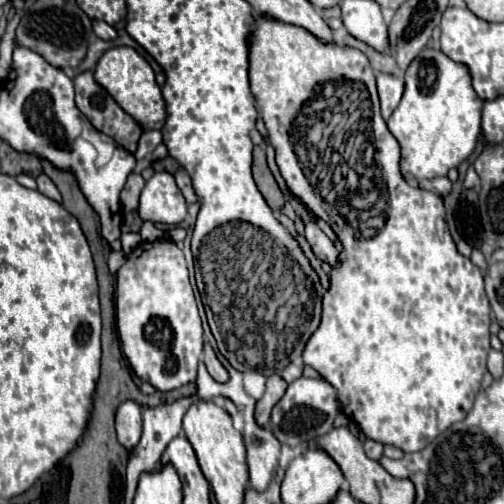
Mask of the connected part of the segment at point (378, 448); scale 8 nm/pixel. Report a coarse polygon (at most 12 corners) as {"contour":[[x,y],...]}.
{"contour":[[365,439],[363,447],[371,459],[379,461],[383,445]]}

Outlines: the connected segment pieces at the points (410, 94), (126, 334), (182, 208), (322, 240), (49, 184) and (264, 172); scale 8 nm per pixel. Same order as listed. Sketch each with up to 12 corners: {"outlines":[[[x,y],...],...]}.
{"outlines":[[[437,49],[387,121],[401,175],[435,179],[481,135],[469,73]],[[183,251],[117,271],[121,351],[157,391],[197,375],[203,327]],[[157,171],[141,191],[139,215],[177,225],[187,201],[167,171]],[[315,221],[305,225],[313,253],[329,265],[339,263],[333,241]],[[45,173],[37,177],[37,191],[61,201],[59,189]],[[253,149],[253,179],[279,213],[285,197],[267,167],[265,149]]]}

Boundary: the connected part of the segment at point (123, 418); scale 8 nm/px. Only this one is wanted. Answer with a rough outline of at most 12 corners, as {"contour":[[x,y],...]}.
{"contour":[[135,401],[119,405],[117,439],[133,449],[143,431],[141,407]]}

